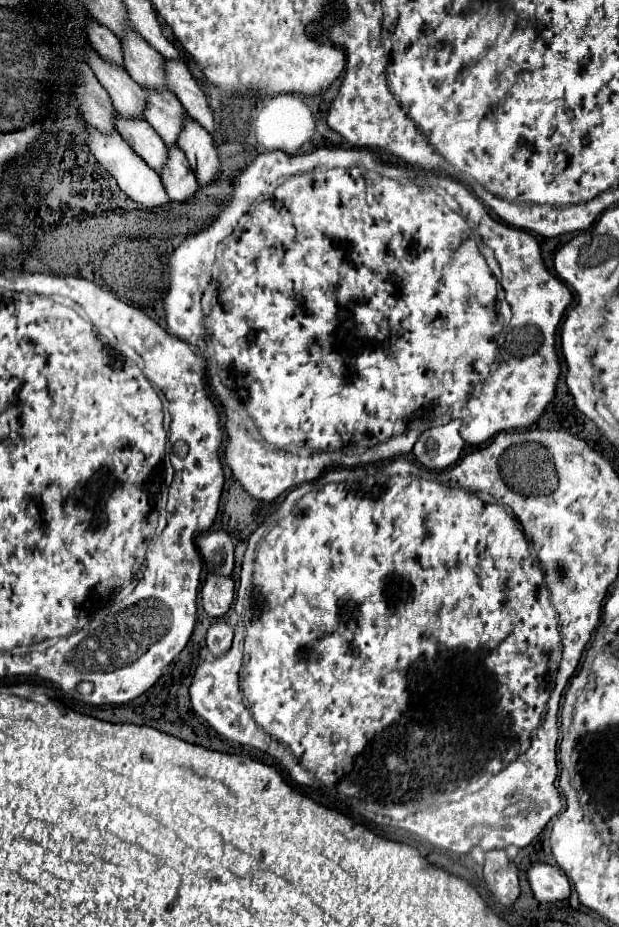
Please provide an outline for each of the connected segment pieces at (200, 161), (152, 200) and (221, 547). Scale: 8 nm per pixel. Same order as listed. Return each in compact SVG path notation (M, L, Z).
M189 119L185 123L183 133L179 135L179 147L187 155L201 187L215 181L221 165L219 153L213 145L213 137L197 121Z
M89 129L89 139L87 139L89 149L93 151L93 155L97 157L97 161L117 179L121 191L131 197L135 203L143 205L143 207L163 207L169 205L171 199L167 197L167 191L163 189L163 181L161 177L145 165L145 161L121 139L119 133L111 133L111 135L103 135L97 129Z
M205 531L197 537L199 553L209 571L231 575L233 571L233 539L227 531Z

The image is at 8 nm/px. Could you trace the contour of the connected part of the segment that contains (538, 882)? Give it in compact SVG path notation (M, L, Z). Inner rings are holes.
M535 863L527 871L531 891L537 901L541 903L553 903L553 901L563 901L569 897L571 887L567 875L549 863Z

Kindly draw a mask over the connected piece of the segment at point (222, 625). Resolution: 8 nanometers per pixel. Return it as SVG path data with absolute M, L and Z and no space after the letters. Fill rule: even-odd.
M217 619L207 631L207 647L215 657L219 657L231 647L231 641L235 641L235 637L237 631L233 638L233 627L225 619Z

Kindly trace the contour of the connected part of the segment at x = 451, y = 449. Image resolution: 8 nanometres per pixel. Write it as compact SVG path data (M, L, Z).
M455 419L447 425L431 427L425 433L421 433L421 437L413 447L415 459L423 467L435 471L455 465L465 447L463 437L459 435L459 427L461 427L459 419Z

